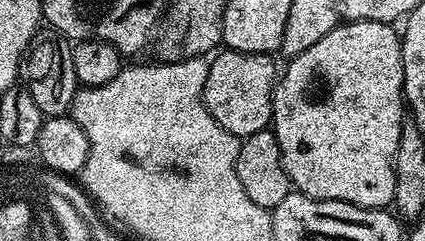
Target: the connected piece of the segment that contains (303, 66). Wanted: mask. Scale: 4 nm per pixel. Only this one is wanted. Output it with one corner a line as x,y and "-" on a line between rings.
345,21
333,27
326,35
319,37
311,49
292,56
288,60
289,68
280,72
277,85
273,89
273,122
271,129
279,141
283,165
289,174
289,182
300,194
312,199
343,201
356,207
385,209
395,197
395,157
399,149
401,125
407,118
405,101
405,78
403,77
403,57
401,56
401,36
398,28
391,23
379,21

